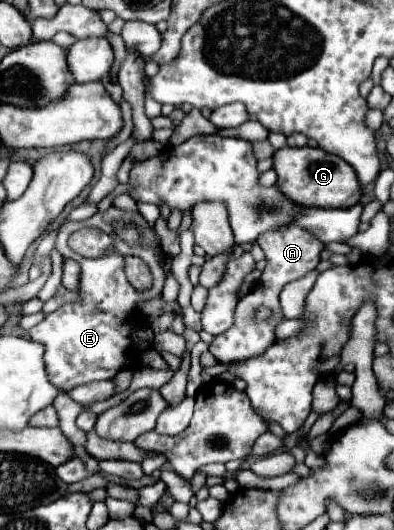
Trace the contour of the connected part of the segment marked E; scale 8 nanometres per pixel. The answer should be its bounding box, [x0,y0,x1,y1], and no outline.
[30,207,164,391]

